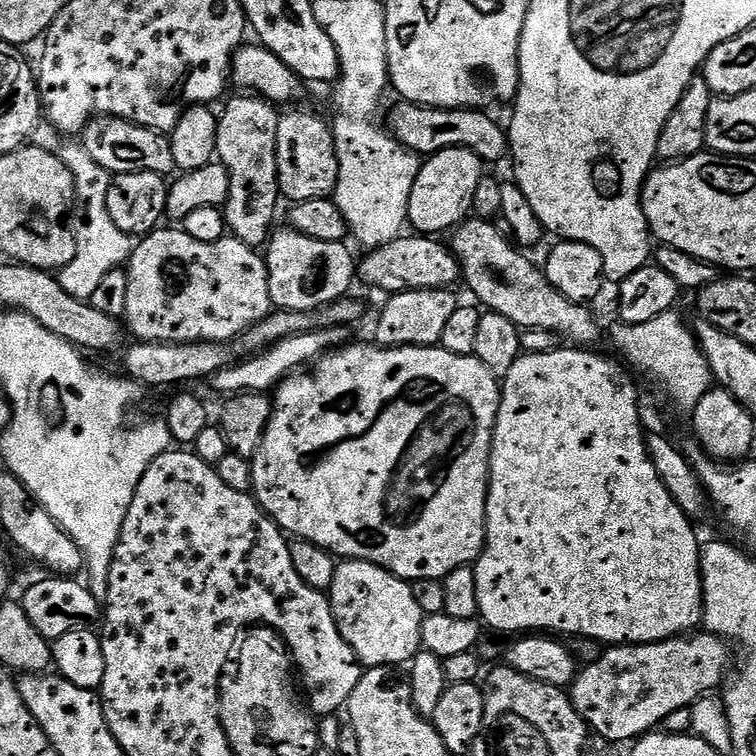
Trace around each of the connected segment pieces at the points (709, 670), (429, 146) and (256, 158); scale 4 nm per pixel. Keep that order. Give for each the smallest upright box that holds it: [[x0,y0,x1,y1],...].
[[570,630,727,742],[387,103,509,165],[216,94,281,250]]

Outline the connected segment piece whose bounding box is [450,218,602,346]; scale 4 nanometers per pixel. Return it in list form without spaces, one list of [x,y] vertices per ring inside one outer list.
[[[468,218],[450,236],[450,247],[460,261],[463,283],[468,283],[469,290],[481,300],[479,303],[487,311],[510,318],[510,322],[522,330],[550,330],[573,345],[593,345],[590,343],[599,338],[602,328],[592,312],[583,304],[567,300],[545,278],[543,271],[537,265],[535,268],[524,257],[527,255],[503,231],[500,233],[496,226],[486,220]]]

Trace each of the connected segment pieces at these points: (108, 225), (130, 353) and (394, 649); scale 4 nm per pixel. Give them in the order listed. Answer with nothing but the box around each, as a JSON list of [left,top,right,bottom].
[[34,123,134,301],[124,294,366,388],[330,560,424,669]]

